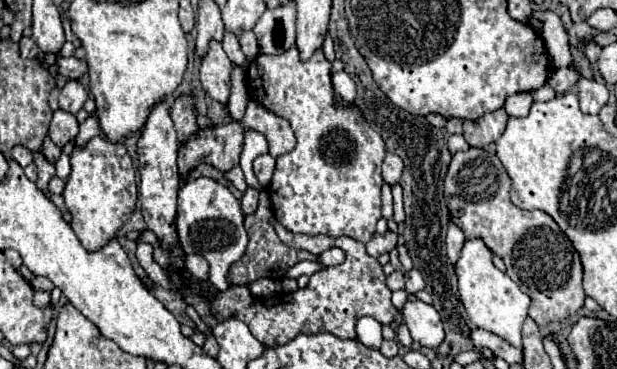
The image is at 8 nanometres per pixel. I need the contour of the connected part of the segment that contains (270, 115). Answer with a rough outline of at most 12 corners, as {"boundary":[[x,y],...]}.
{"boundary":[[252,104],[252,128],[268,140],[270,156],[290,152],[296,136],[290,122]]}

